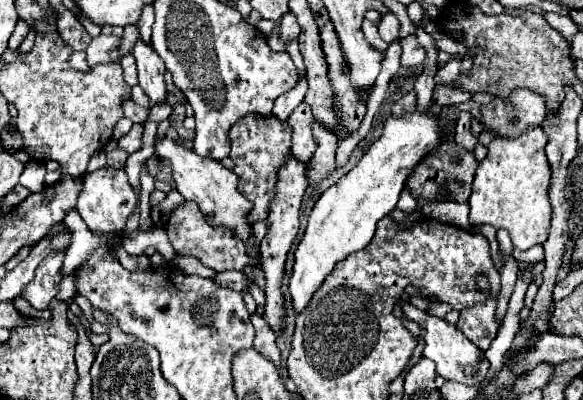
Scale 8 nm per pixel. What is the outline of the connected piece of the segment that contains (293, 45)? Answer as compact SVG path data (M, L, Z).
M292 40L292 41L287 42L286 51L289 53L290 57L292 58L300 76L304 75L305 66L304 66L303 59L298 48L298 41Z

